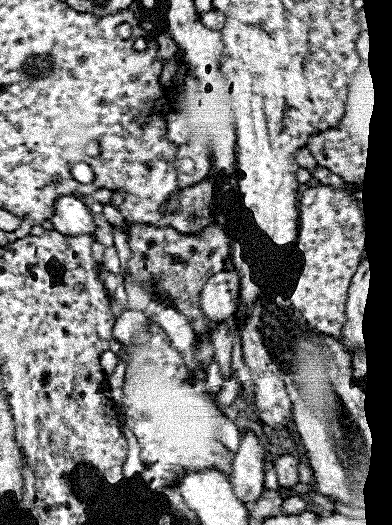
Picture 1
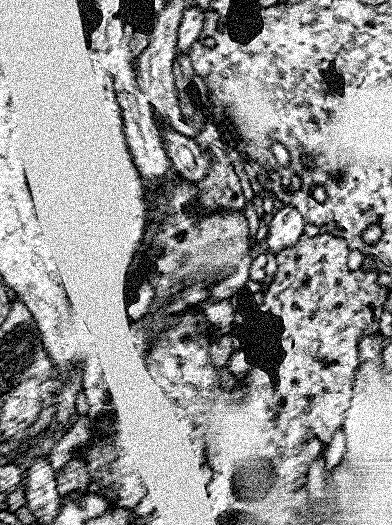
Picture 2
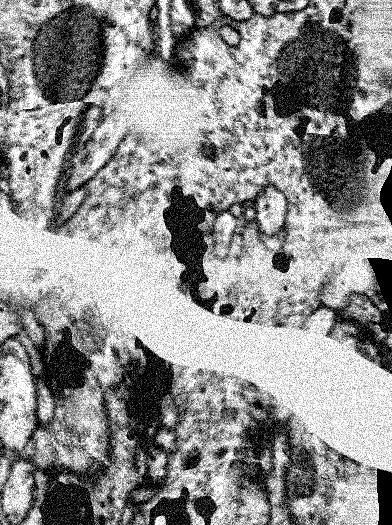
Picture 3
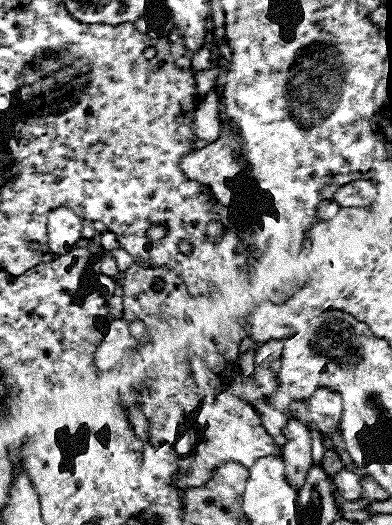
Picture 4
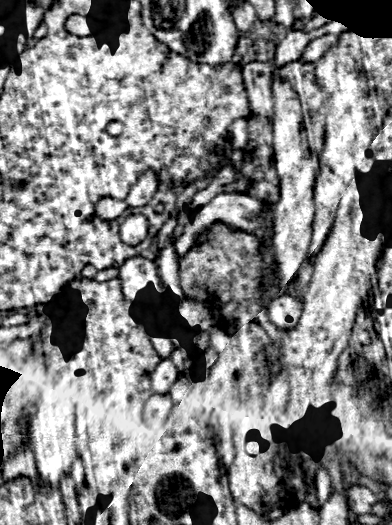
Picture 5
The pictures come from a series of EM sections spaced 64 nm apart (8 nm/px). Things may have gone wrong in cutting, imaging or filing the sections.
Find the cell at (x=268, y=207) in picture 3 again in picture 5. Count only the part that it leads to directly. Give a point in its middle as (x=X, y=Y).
(x=139, y=279)

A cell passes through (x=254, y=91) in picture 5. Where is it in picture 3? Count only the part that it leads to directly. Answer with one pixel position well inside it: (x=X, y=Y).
(x=236, y=8)

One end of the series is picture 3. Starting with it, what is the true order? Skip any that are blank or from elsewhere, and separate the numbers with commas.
3, 4, 1, 2, 5

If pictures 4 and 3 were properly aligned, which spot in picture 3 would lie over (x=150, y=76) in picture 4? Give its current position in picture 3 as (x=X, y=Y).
(x=229, y=59)

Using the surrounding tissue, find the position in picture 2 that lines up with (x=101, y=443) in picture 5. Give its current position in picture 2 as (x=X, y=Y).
(x=319, y=398)

